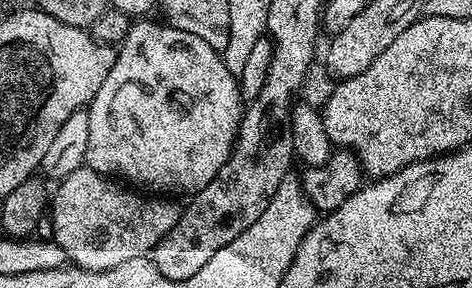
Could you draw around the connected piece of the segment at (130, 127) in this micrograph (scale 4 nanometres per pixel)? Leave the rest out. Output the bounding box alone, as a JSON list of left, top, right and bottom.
[85,20,244,192]

